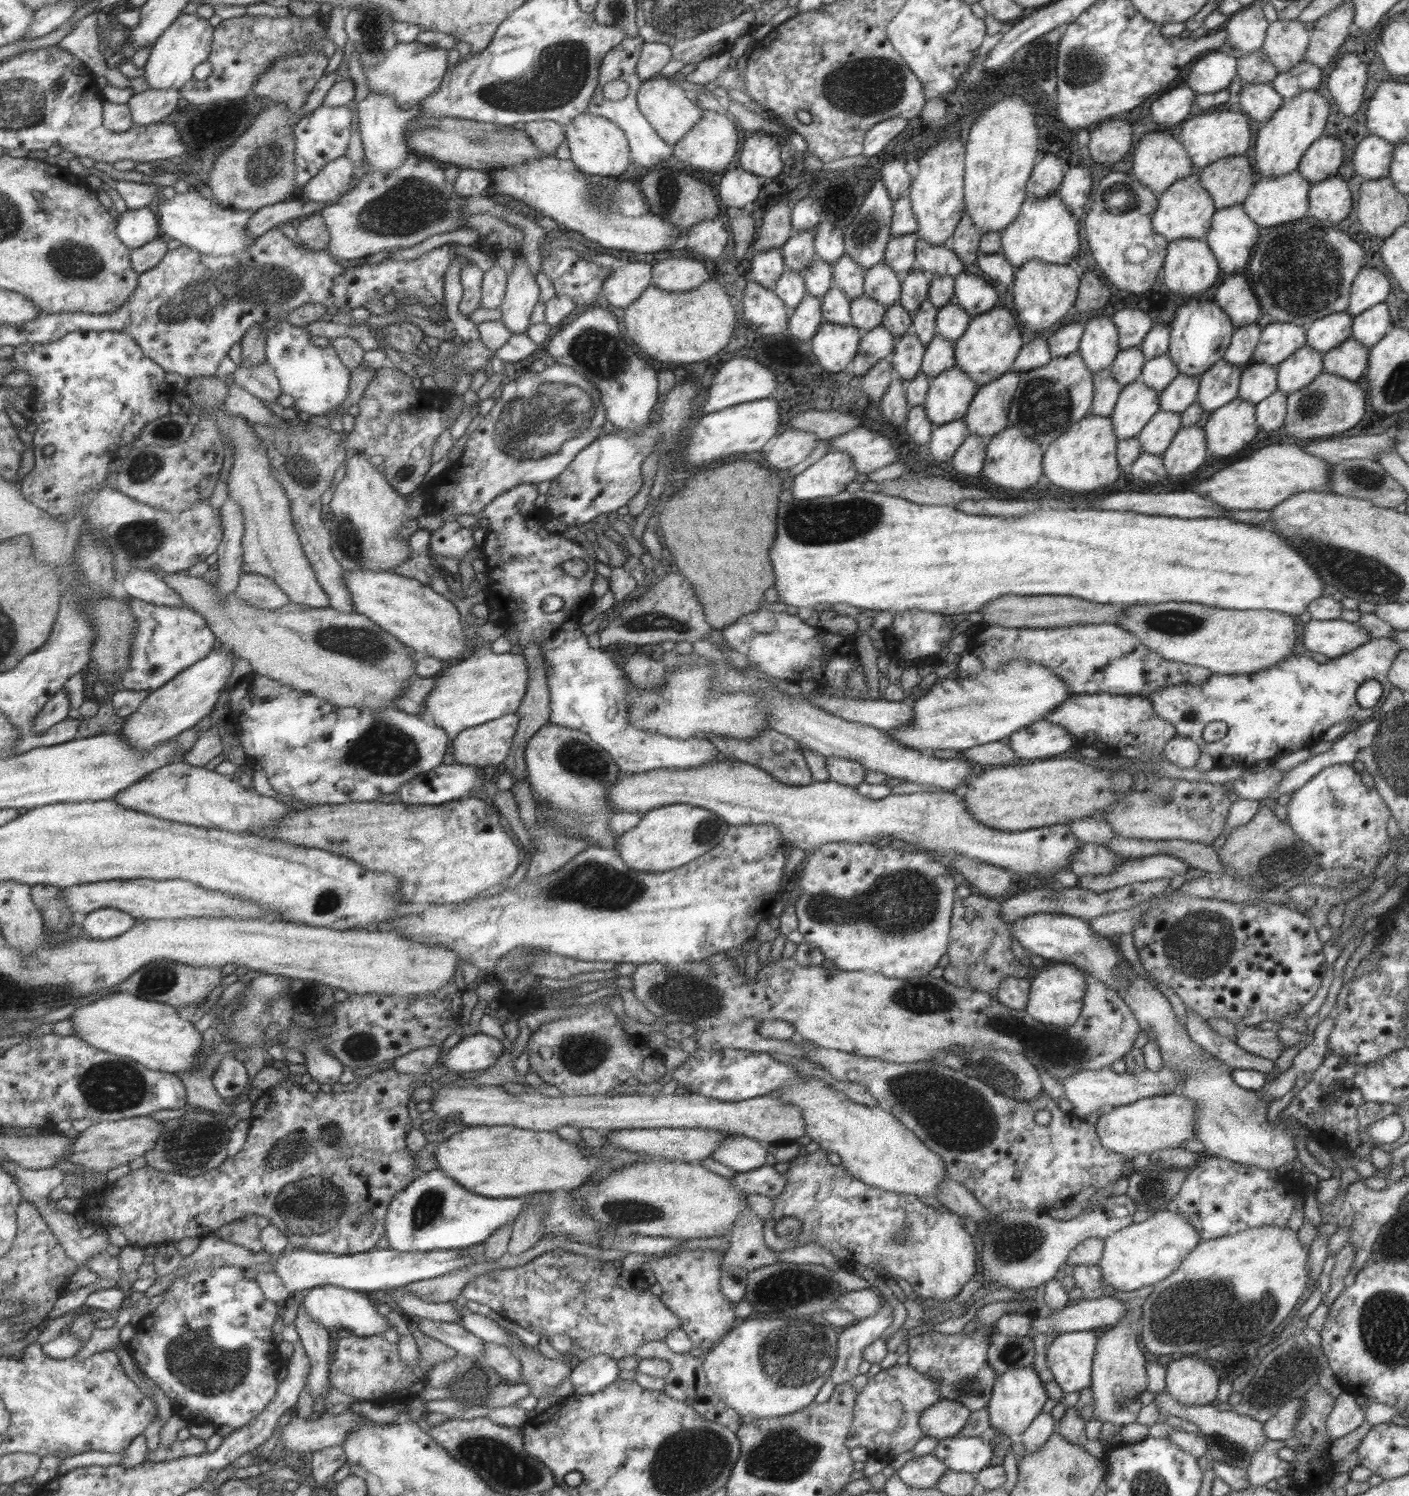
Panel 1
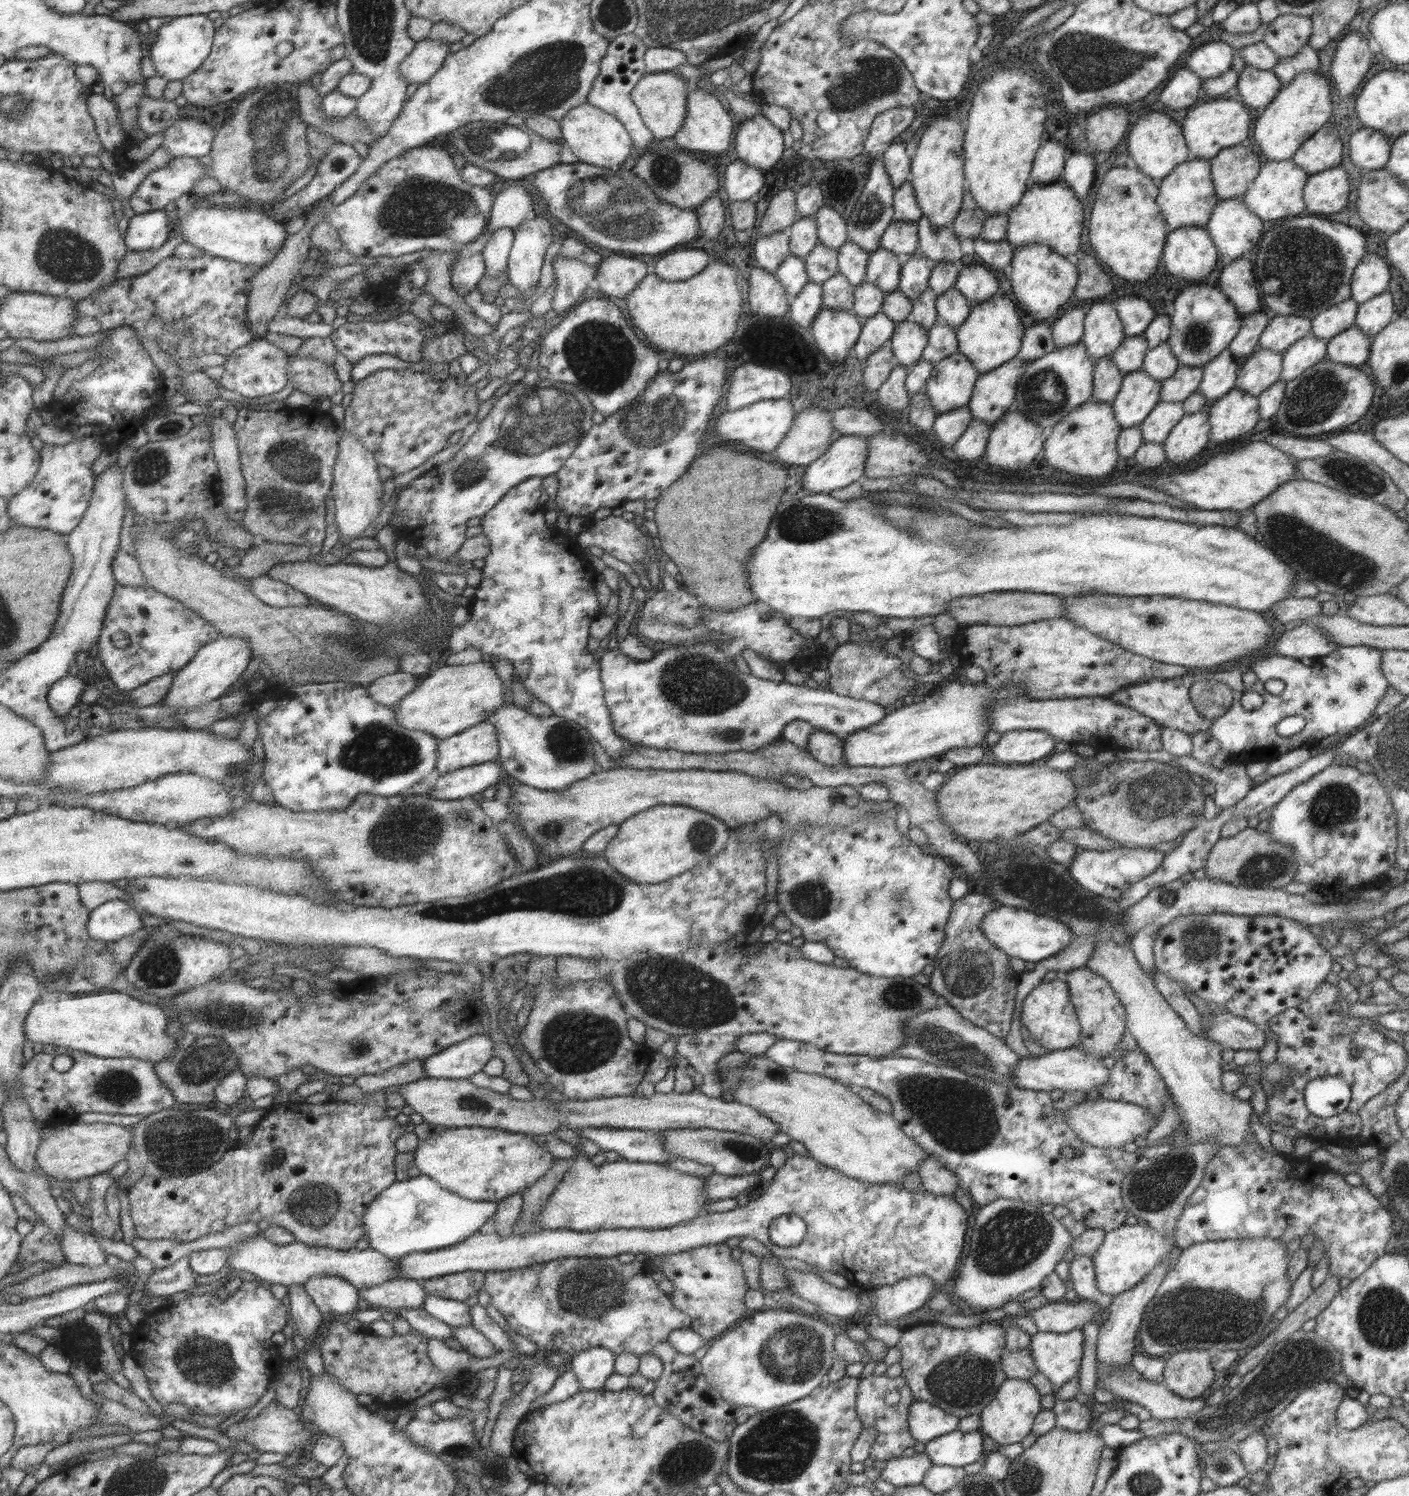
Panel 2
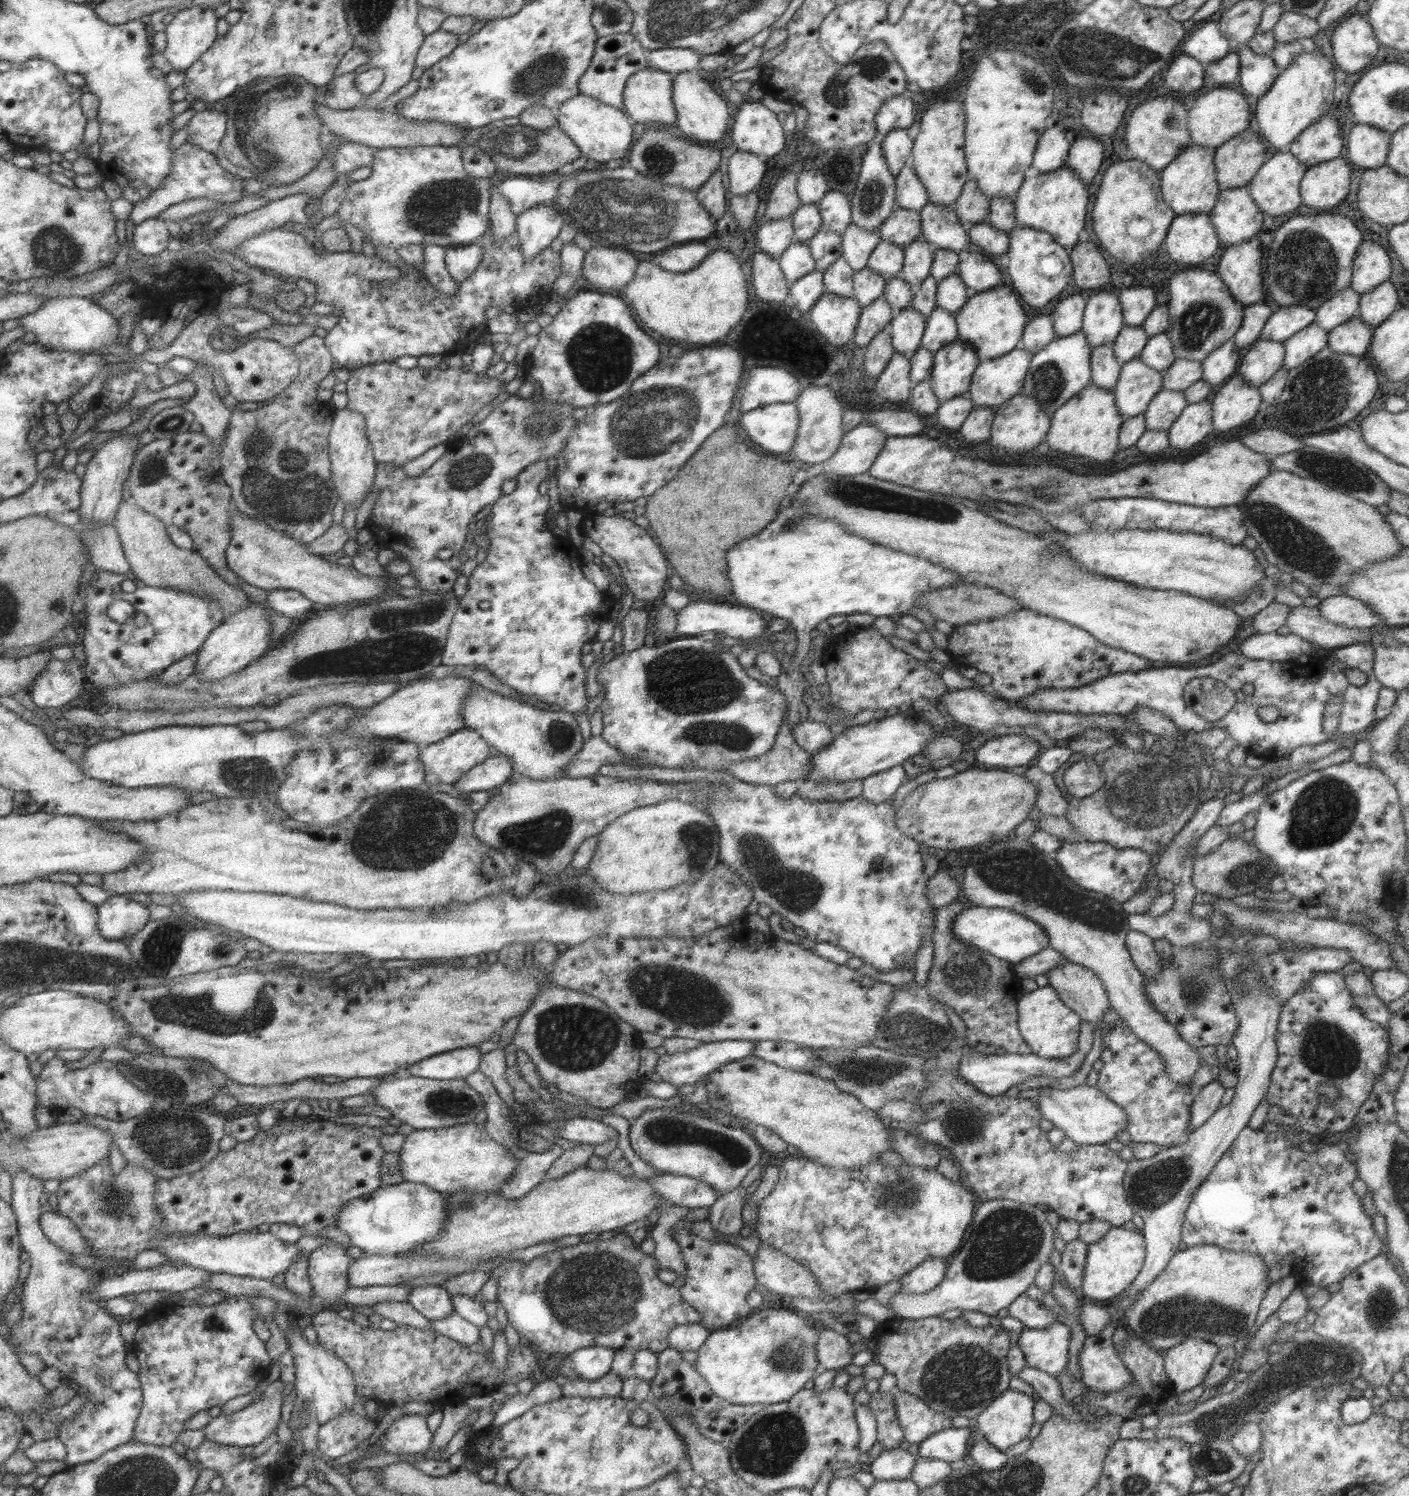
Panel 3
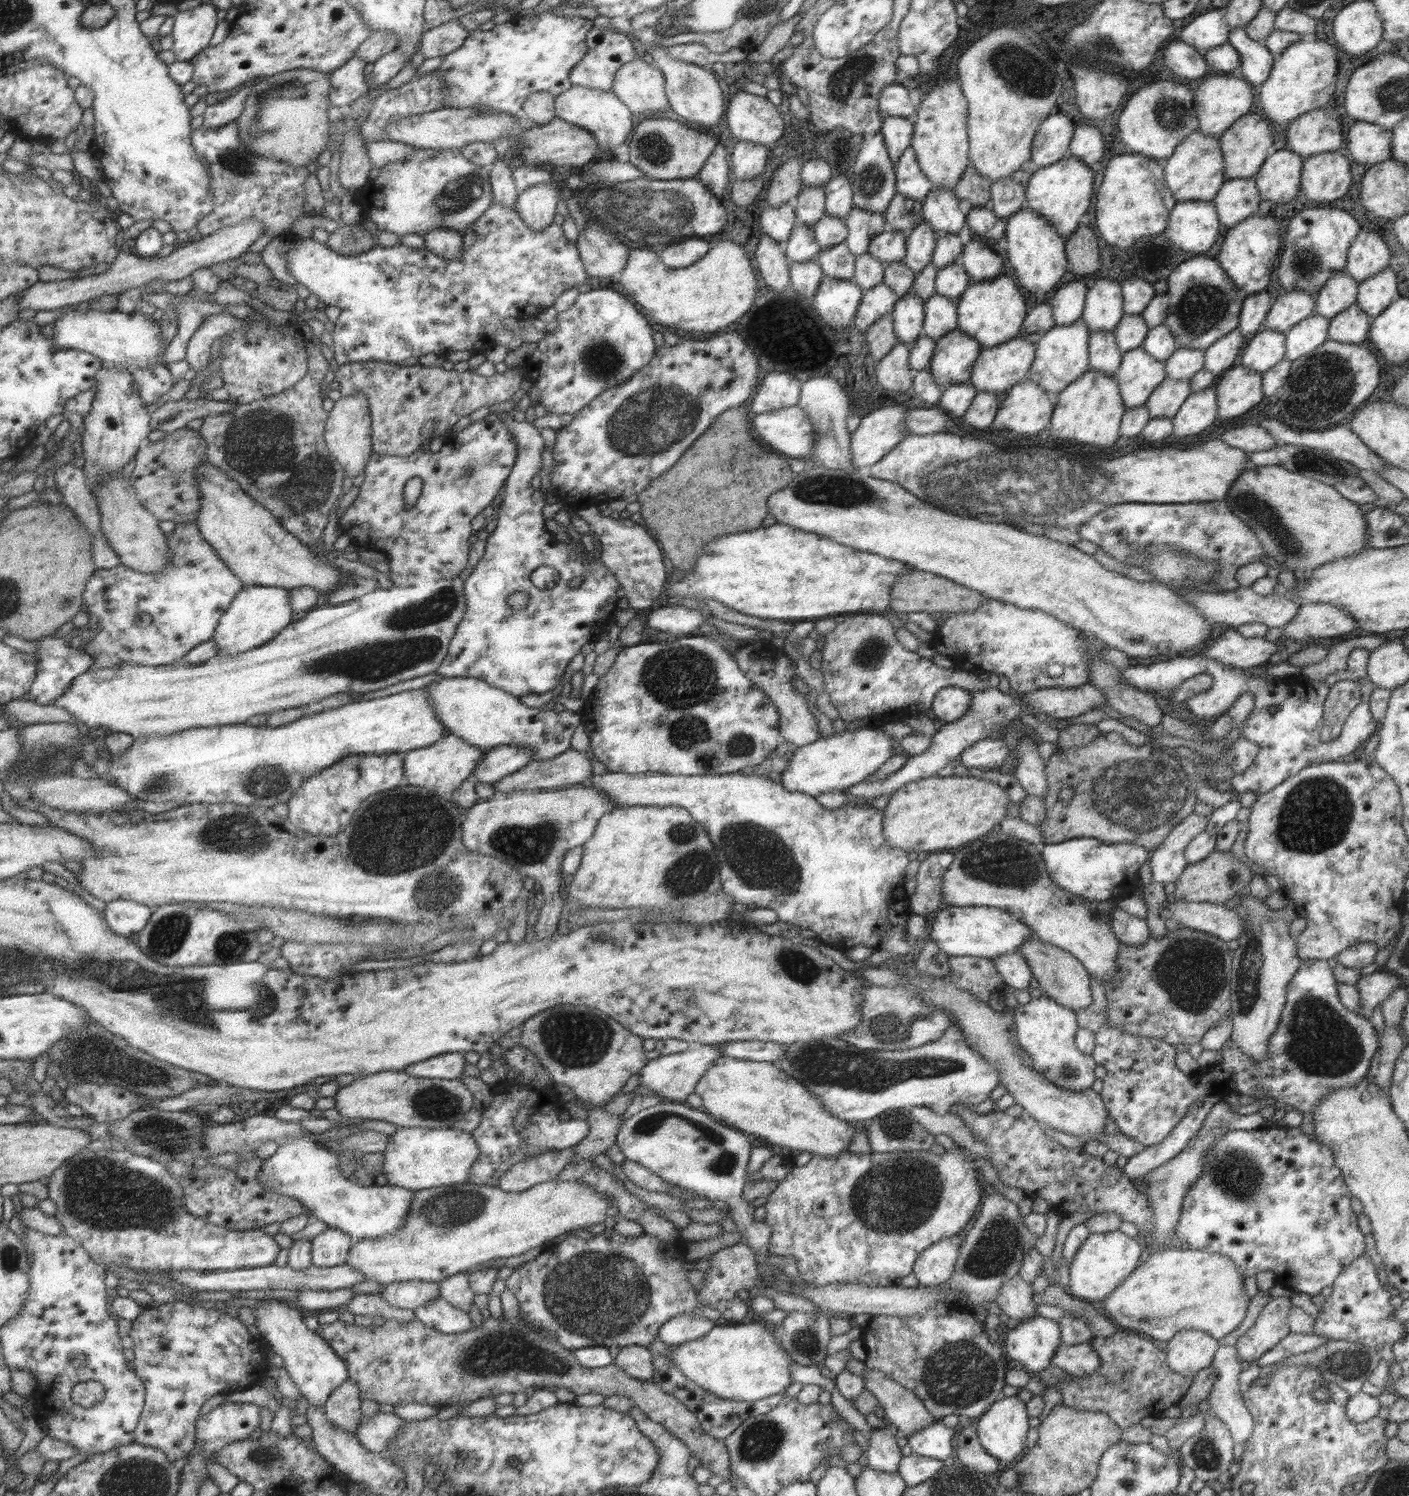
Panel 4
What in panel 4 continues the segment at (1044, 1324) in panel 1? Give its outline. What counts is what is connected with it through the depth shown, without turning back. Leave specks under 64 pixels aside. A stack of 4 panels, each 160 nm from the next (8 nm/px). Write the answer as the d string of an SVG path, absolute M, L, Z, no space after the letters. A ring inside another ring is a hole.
M1020 1277L1009 1278L1001 1284L999 1294L995 1296L995 1303L1011 1322L1027 1320L1037 1315L1032 1294L1030 1284L1021 1280Z

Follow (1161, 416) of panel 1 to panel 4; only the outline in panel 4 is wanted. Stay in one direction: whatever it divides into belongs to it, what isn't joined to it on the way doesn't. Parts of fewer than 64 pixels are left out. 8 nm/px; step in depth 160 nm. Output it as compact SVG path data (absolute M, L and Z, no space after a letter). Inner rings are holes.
M1165 377L1149 393L1144 406L1147 408L1150 418L1159 418L1159 416L1173 418L1189 393L1189 380Z

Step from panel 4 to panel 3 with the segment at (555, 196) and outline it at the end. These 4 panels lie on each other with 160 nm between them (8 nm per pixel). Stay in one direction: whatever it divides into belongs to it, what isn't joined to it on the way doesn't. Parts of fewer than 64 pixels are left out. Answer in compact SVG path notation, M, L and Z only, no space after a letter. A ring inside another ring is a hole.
M539 203L519 213L515 222L521 256L527 262L537 252L549 247L564 220L550 204Z

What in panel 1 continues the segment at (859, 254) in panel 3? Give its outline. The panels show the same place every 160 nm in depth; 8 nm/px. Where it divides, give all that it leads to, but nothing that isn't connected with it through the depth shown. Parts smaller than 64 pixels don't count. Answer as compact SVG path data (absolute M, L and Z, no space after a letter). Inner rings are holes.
M841 256L832 266L834 286L839 288L849 300L864 294L864 270L849 256Z

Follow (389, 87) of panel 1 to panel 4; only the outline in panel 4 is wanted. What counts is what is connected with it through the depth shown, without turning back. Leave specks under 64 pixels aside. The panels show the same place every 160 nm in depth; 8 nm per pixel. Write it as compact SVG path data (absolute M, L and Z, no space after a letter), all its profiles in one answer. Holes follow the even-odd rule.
M450 19L428 28L419 39L421 56L424 59L445 57L449 52L461 46L467 35L468 30L463 28L457 19Z

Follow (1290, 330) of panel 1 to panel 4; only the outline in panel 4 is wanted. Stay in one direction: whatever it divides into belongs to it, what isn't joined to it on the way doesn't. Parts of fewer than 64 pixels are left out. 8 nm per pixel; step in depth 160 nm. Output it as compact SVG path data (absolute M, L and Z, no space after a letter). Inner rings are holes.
M1303 290L1279 292L1275 302L1267 311L1263 328L1285 333L1299 320L1306 319L1314 313L1314 300Z

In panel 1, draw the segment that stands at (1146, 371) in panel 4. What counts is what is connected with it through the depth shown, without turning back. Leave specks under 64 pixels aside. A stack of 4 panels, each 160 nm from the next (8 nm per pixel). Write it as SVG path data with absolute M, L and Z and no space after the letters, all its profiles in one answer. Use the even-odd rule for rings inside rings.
M1135 380L1120 389L1109 418L1119 439L1137 436L1143 425L1160 410L1158 392Z

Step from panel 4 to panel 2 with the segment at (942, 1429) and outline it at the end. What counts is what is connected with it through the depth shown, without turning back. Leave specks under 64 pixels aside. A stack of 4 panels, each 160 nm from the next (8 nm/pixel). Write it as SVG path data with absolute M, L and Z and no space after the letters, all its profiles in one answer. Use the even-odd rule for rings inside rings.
M957 1428L924 1443L924 1453L933 1464L963 1467L981 1456L981 1441L979 1430L963 1432Z

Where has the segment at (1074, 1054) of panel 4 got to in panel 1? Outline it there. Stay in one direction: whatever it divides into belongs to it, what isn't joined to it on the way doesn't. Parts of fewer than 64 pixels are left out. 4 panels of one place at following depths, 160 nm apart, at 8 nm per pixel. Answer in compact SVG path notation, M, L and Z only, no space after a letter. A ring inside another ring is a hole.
M1068 963L1039 968L1037 976L1034 976L1030 982L1025 1008L1027 1015L1041 1024L1071 1026L1081 1010L1082 996L1085 992L1084 973L1083 970L1075 969Z

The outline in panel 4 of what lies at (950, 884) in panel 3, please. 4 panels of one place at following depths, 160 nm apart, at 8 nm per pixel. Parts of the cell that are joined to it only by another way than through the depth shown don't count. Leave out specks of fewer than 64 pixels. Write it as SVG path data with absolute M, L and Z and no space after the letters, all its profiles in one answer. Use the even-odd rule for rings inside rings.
M952 850L947 851L933 851L928 853L923 861L919 864L919 870L915 876L915 888L913 893L908 898L908 910L913 914L920 914L921 916L930 914L939 910L943 906L943 902L940 898L940 887L941 887L941 875L951 864L951 858L949 854Z

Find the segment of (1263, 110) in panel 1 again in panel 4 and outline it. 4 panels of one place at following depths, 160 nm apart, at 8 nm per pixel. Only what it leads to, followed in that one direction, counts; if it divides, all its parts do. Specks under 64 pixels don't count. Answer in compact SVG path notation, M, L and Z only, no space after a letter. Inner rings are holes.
M1243 27L1229 28L1226 40L1238 52L1243 78L1261 84L1271 72L1273 54L1260 42L1251 40Z

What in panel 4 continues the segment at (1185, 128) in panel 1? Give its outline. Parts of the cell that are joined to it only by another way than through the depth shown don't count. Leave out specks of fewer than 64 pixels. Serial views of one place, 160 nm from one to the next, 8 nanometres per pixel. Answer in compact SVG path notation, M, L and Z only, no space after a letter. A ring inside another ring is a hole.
M1217 73L1203 79L1203 82L1195 88L1193 102L1193 110L1198 120L1198 130L1217 139L1234 120L1249 113L1249 106L1253 102L1251 86L1245 79Z

